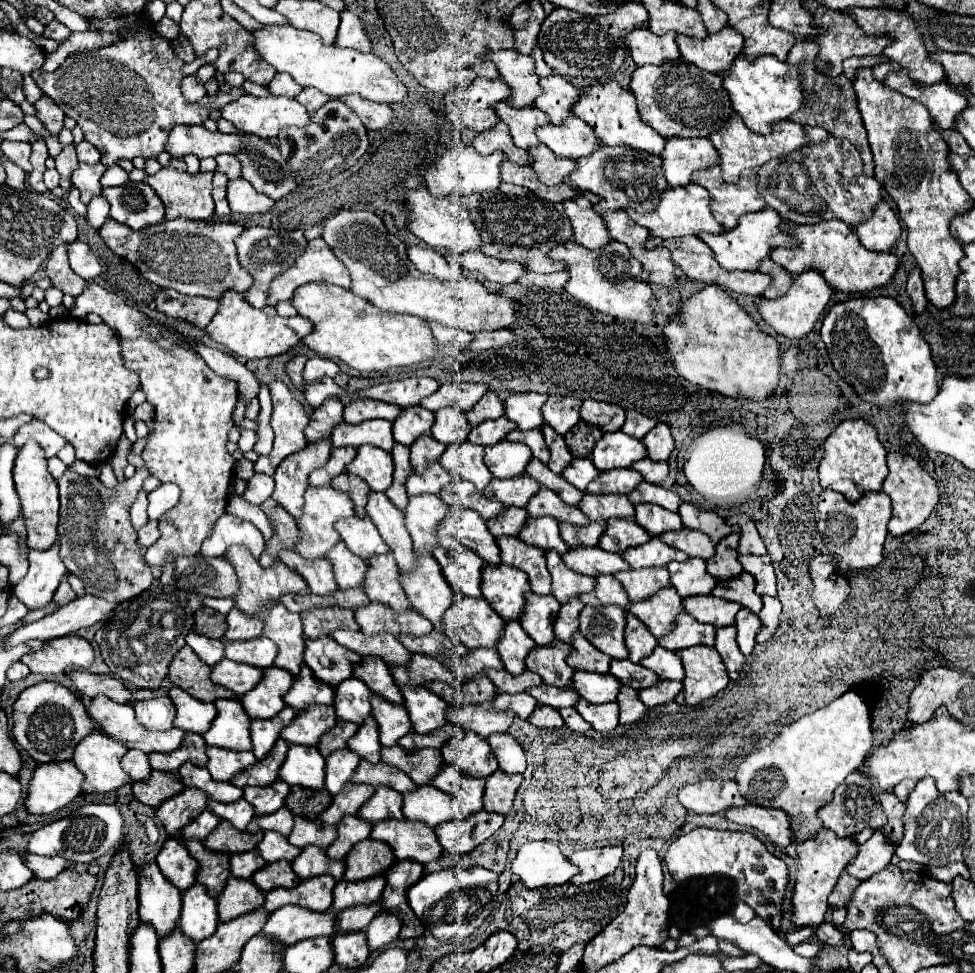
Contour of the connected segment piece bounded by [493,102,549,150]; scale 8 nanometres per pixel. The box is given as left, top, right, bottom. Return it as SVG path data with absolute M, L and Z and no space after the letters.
M499 102L493 106L495 114L499 116L501 122L505 122L509 126L509 134L513 138L513 144L517 148L533 148L535 144L539 144L537 136L535 136L535 128L539 124L547 124L549 120L543 116L543 112L539 112L535 106L529 108L511 108L507 102Z

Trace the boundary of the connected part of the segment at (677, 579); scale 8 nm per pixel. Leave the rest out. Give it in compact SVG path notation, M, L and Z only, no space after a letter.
M689 558L685 562L669 562L667 564L671 584L679 592L679 596L695 596L695 594L711 594L717 580L707 574L705 560Z

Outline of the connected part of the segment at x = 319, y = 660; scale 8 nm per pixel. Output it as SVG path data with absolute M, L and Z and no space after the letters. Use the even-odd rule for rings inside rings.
M321 636L313 640L305 638L305 662L319 680L335 688L353 676L353 664L361 662L361 656L339 646L331 636Z

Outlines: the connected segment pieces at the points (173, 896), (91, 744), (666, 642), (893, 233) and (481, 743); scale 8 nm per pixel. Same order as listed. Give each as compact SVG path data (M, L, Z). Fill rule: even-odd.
M145 864L139 874L139 918L155 926L159 938L167 936L181 914L181 892L161 874L157 864Z
M91 732L75 748L73 762L85 774L83 792L105 794L127 784L127 776L119 766L119 760L127 748L117 740L111 740L103 732Z
M681 612L675 618L673 630L669 634L661 636L657 642L661 648L677 652L677 650L683 650L689 646L699 646L699 644L713 646L713 640L715 640L715 626L703 624L703 622L695 620L693 616L689 616L687 612Z
M879 200L871 218L865 220L863 224L857 224L853 230L859 236L861 244L867 250L875 250L875 252L887 252L901 234L897 214L885 200Z
M469 730L459 732L459 736L443 744L441 754L445 762L455 764L459 770L475 778L487 778L491 772L499 768L487 740Z

